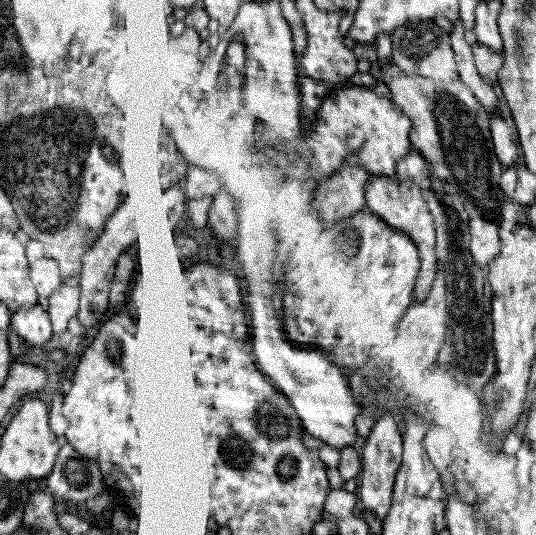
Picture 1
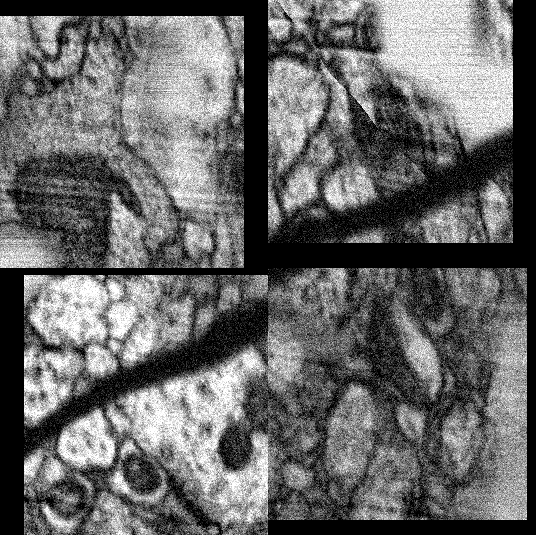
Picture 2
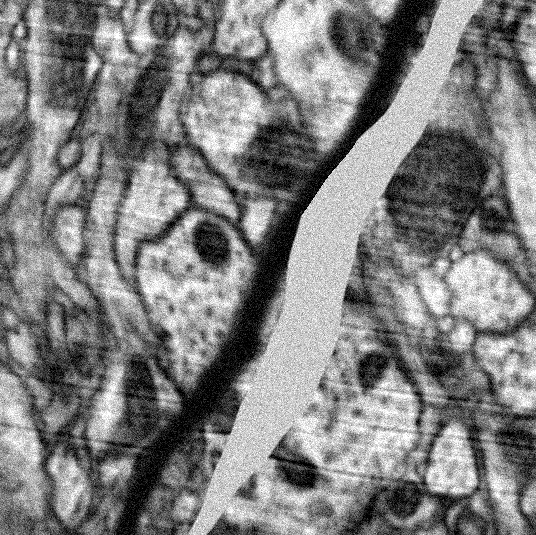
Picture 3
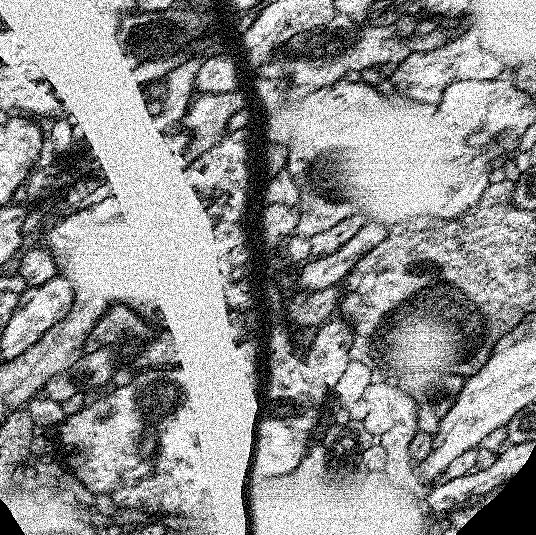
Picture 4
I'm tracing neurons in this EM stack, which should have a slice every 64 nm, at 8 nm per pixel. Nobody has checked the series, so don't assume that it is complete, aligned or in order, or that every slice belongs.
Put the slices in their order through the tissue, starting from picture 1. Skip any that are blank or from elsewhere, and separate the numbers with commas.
1, 2, 3, 4

